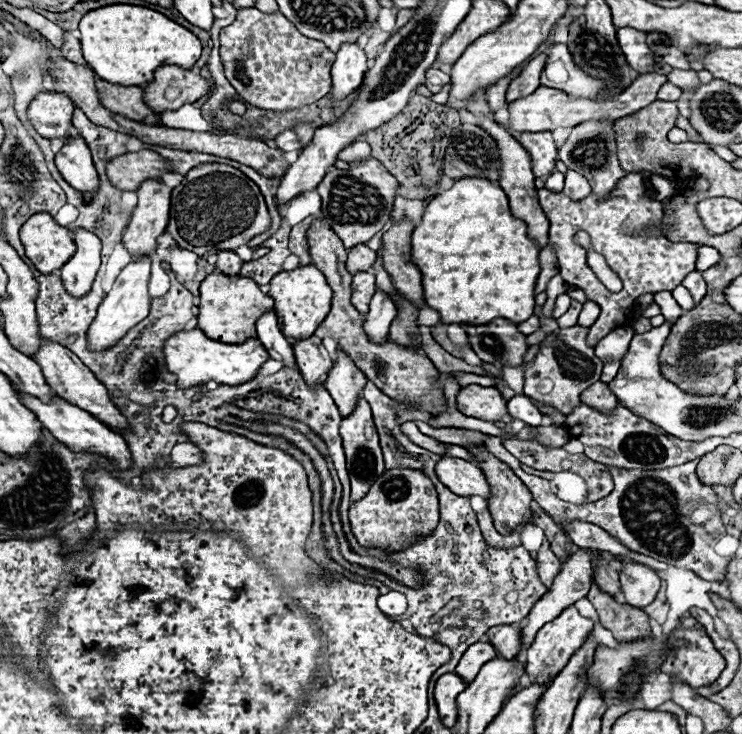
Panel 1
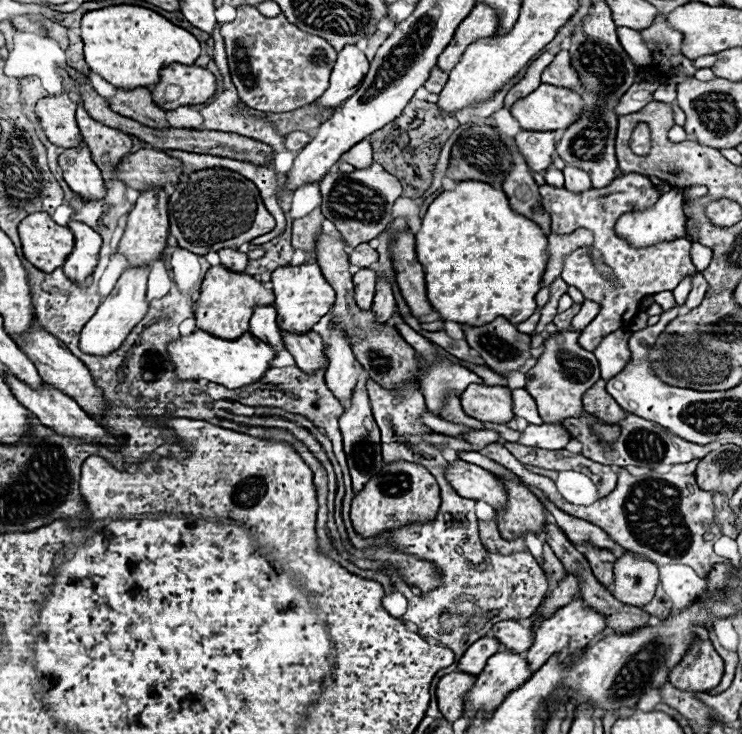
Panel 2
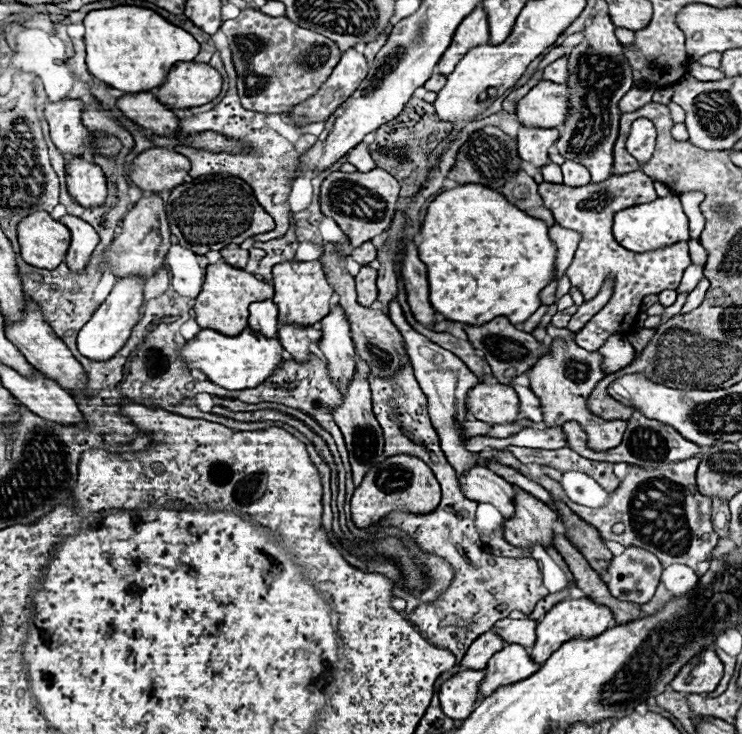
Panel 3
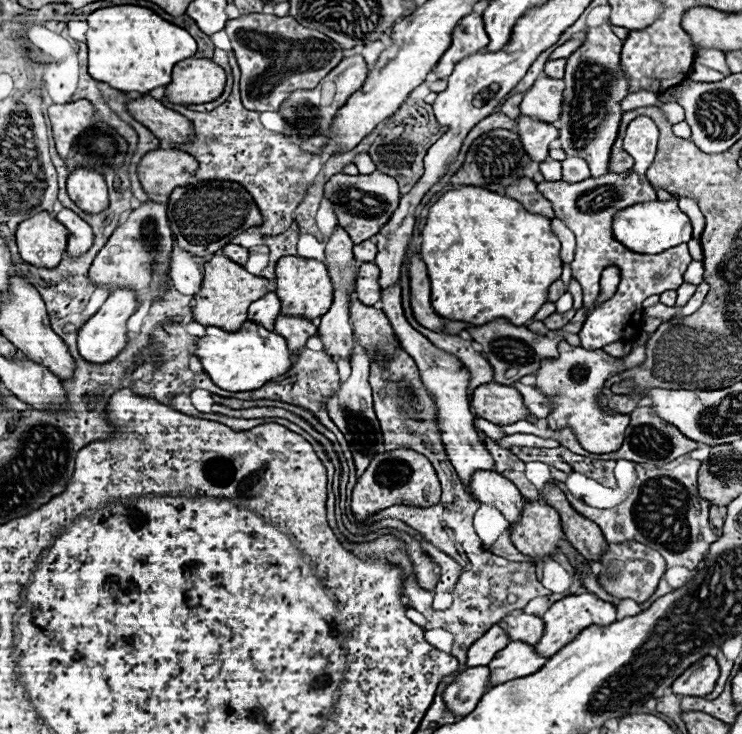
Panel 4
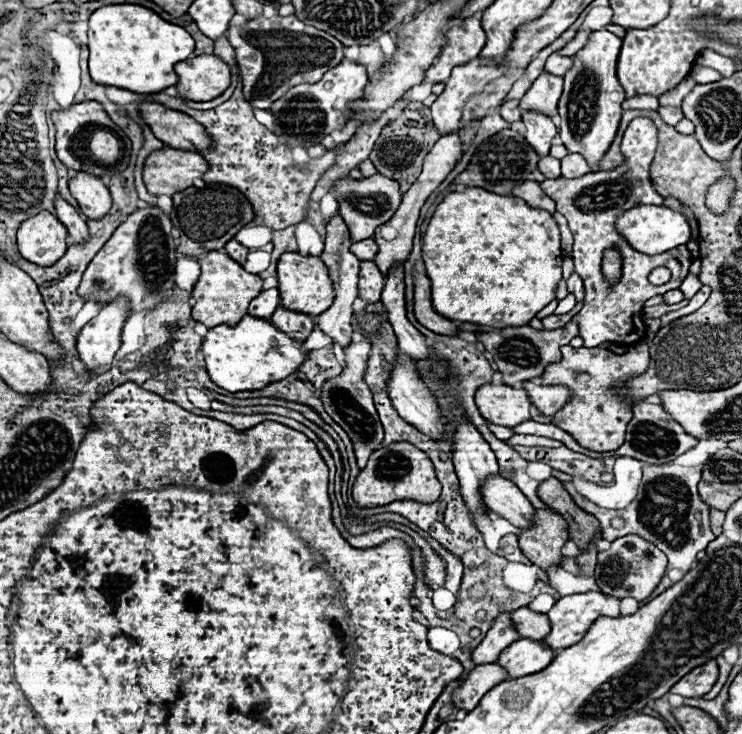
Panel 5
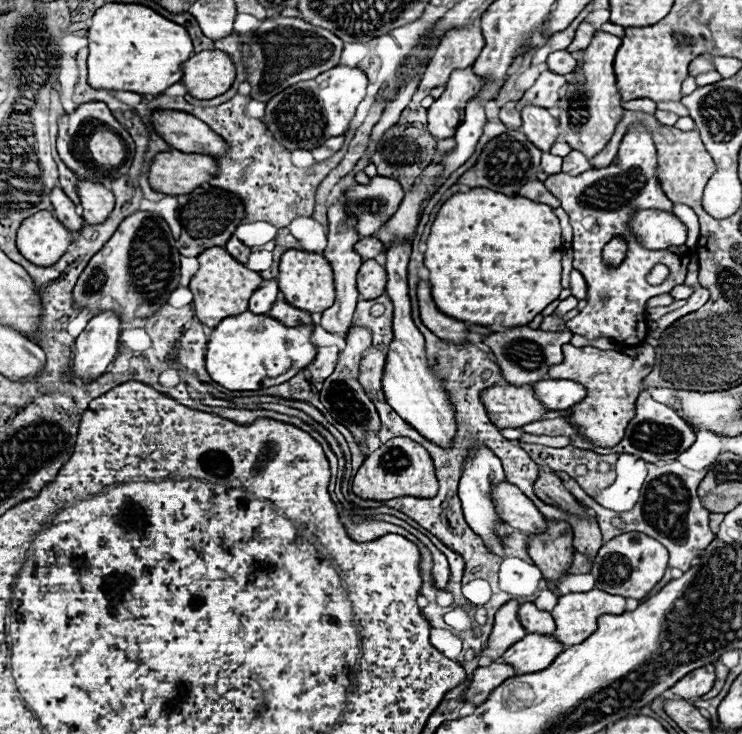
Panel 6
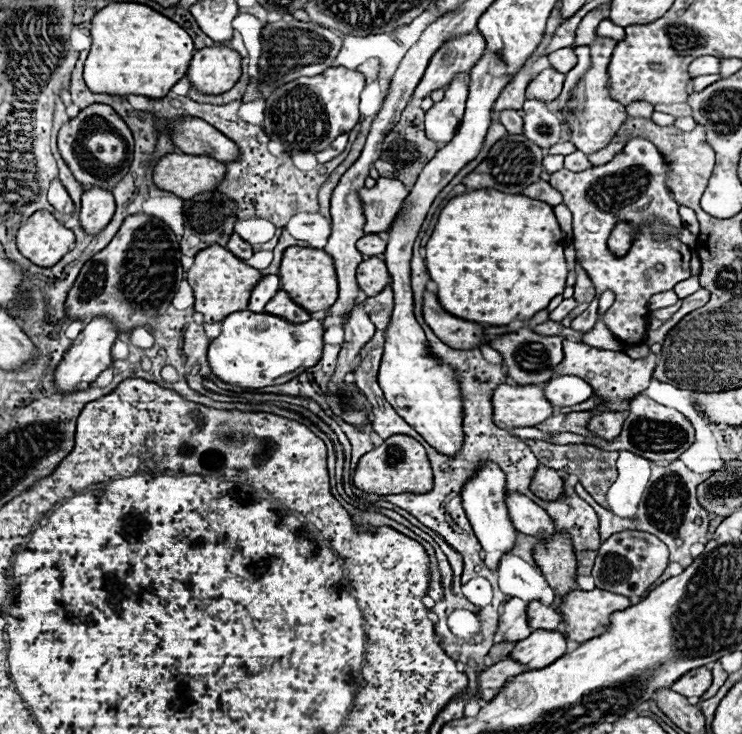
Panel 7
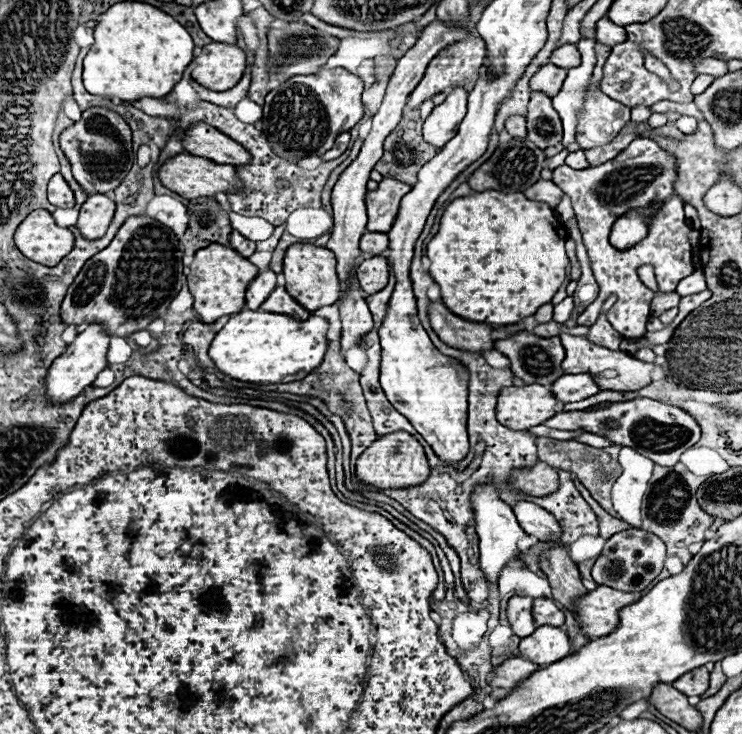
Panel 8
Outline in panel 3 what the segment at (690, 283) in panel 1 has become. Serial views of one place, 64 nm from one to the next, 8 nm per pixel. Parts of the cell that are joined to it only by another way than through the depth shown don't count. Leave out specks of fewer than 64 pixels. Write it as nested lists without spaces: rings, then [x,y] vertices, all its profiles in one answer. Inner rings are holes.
[[[702,278],[702,280],[698,282],[698,286],[696,286],[696,288],[694,288],[694,290],[688,294],[688,298],[686,298],[686,304],[684,304],[682,312],[690,312],[690,310],[698,308],[698,306],[702,304],[702,300],[704,300],[704,294],[706,294],[708,286],[710,286],[710,282],[706,282],[706,278]]]

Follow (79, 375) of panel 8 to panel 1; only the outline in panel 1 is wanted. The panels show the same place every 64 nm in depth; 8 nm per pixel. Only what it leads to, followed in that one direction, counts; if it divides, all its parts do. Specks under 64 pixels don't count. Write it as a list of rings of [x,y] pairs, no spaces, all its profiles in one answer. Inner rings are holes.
[[[132,256],[132,262],[122,268],[112,290],[98,306],[98,314],[94,322],[90,324],[88,342],[92,350],[104,350],[108,346],[114,346],[130,328],[134,328],[138,322],[142,322],[148,316],[150,310],[148,280],[150,280],[150,256]]]

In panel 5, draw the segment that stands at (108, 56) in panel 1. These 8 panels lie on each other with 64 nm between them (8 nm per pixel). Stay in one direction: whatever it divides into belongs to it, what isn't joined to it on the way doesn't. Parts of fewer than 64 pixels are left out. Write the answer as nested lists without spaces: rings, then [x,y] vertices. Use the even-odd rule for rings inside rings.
[[[112,4],[98,8],[88,20],[90,76],[96,84],[116,86],[136,94],[166,90],[178,82],[174,64],[194,52],[192,36],[178,24],[170,24],[150,8],[136,4]]]

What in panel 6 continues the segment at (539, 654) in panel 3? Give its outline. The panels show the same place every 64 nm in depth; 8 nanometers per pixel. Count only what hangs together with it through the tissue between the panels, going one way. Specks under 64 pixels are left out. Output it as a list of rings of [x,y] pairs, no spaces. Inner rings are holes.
[[[602,590],[572,592],[560,596],[556,608],[550,612],[556,622],[554,638],[564,646],[584,642],[594,630],[602,614],[622,614],[624,598],[606,594]]]

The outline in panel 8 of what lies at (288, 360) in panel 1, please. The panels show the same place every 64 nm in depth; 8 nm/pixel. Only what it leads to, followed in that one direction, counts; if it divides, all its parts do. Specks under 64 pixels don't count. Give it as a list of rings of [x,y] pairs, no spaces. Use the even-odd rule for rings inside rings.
[[[264,270],[260,272],[252,284],[248,286],[246,292],[246,306],[250,310],[258,310],[262,306],[262,302],[270,296],[270,292],[276,288],[276,274],[272,270]]]

